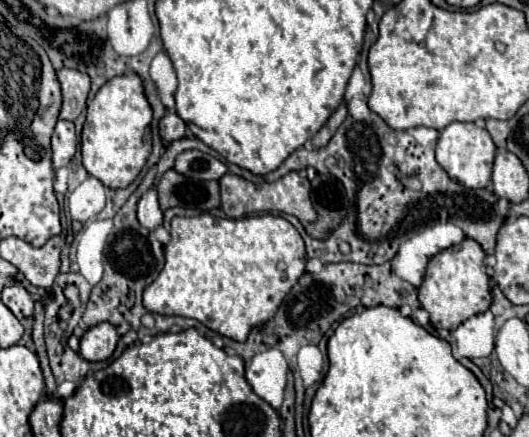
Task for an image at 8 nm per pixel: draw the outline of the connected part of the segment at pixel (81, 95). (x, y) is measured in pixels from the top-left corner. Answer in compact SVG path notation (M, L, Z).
M61 69L57 77L63 89L63 107L59 119L75 121L79 113L85 109L85 101L89 95L89 77L73 69Z

